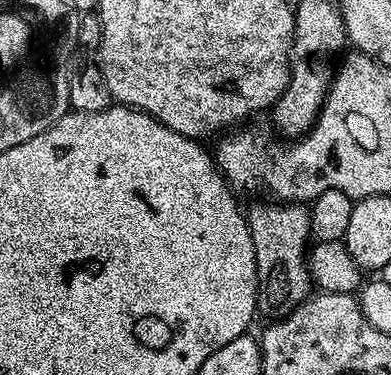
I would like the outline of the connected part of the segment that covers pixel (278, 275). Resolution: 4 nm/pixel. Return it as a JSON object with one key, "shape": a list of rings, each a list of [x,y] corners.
{"shape":[[[268,202],[248,209],[257,267],[257,310],[270,321],[291,314],[311,295],[307,249],[311,244],[309,208],[297,202]]]}

